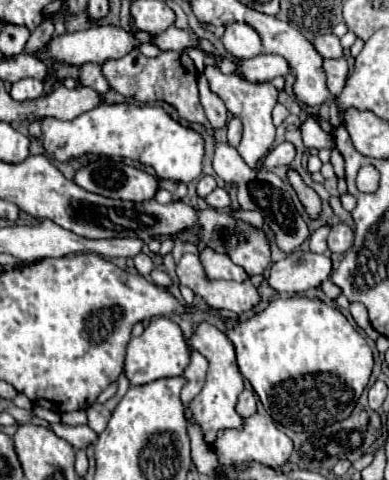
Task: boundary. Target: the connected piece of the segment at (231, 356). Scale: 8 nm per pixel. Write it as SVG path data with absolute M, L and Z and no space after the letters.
M201 322L195 328L189 342L197 352L201 352L209 360L205 386L193 398L193 402L189 404L189 410L193 412L195 420L201 424L201 428L205 432L205 440L211 444L215 440L215 432L219 432L223 428L239 428L241 422L243 422L243 418L239 414L235 414L235 398L239 396L239 390L243 390L243 376L237 368L235 348L233 348L231 340L221 330L217 330L215 326L211 326L207 322Z

